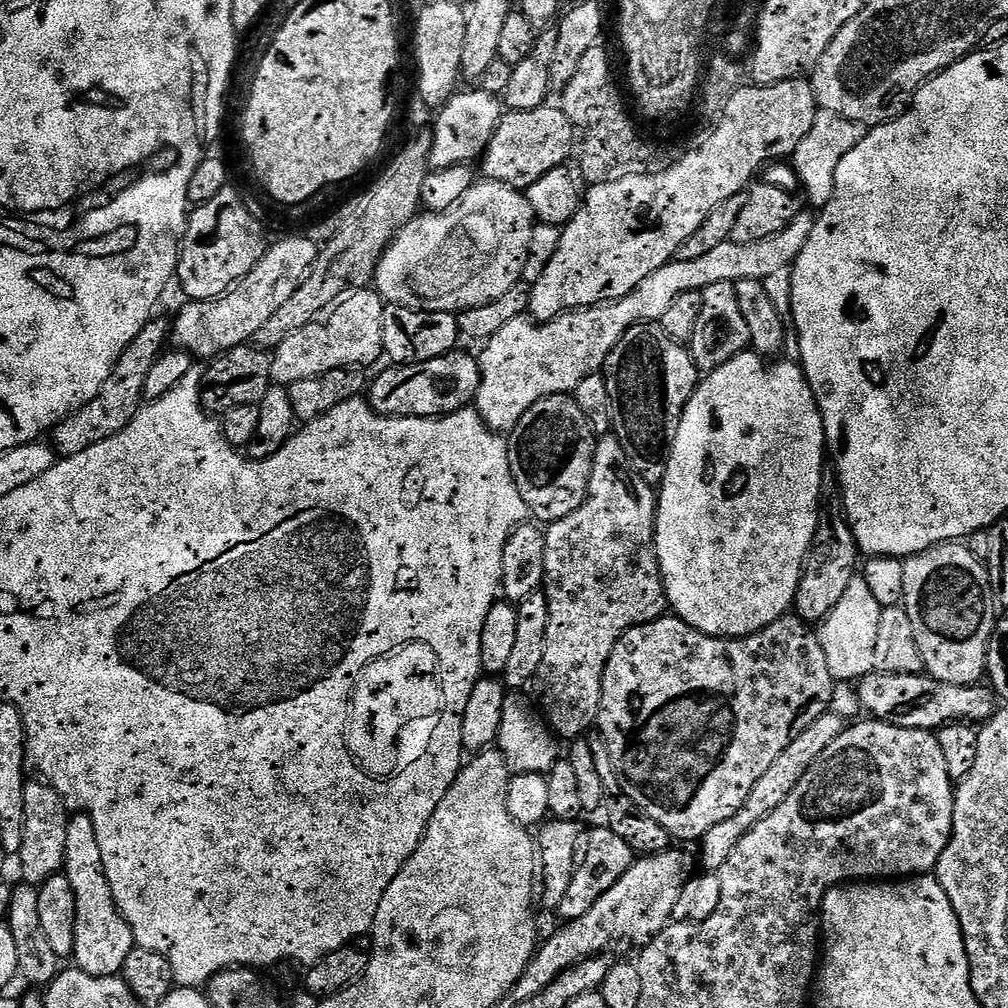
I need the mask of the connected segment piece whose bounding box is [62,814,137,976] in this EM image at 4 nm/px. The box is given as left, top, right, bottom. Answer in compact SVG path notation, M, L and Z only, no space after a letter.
M76 814L66 826L66 858L62 873L74 886L76 926L74 950L71 959L75 967L91 976L120 976L130 950L137 947L134 934L122 918L102 866L102 846L98 846L98 834L94 834L94 822L87 814Z

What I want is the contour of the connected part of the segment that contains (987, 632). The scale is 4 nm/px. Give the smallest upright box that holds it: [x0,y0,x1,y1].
[902,542,998,685]

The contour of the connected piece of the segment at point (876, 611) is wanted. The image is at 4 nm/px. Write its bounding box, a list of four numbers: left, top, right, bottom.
[818,575,882,682]

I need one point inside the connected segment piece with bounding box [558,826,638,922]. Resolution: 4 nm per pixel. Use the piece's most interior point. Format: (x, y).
(601, 857)

